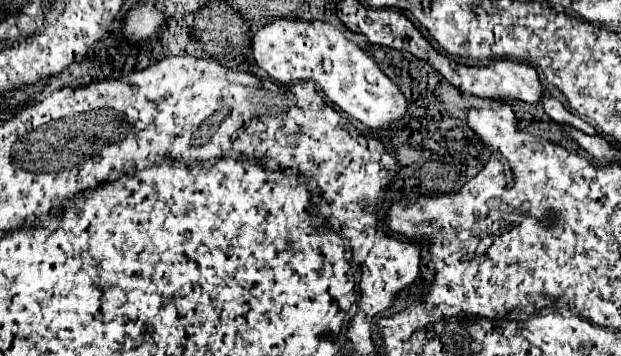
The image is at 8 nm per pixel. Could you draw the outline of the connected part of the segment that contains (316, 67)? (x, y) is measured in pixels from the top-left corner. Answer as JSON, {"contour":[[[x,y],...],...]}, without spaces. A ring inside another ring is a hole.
{"contour":[[[277,18],[253,34],[251,54],[259,68],[283,84],[293,80],[317,82],[337,108],[369,128],[383,128],[405,114],[407,102],[399,88],[379,70],[373,58],[327,22]]]}

